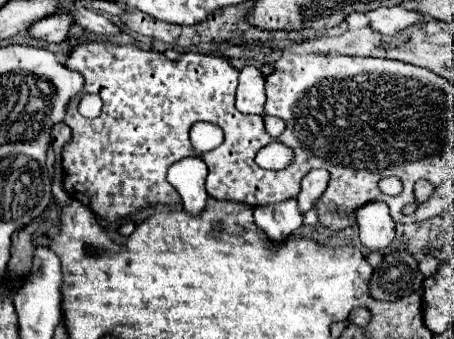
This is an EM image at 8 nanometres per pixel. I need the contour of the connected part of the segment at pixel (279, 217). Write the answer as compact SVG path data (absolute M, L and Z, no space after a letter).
M296 198L254 208L254 222L274 242L286 240L298 226L302 226L302 220L304 220L304 214L300 212Z

